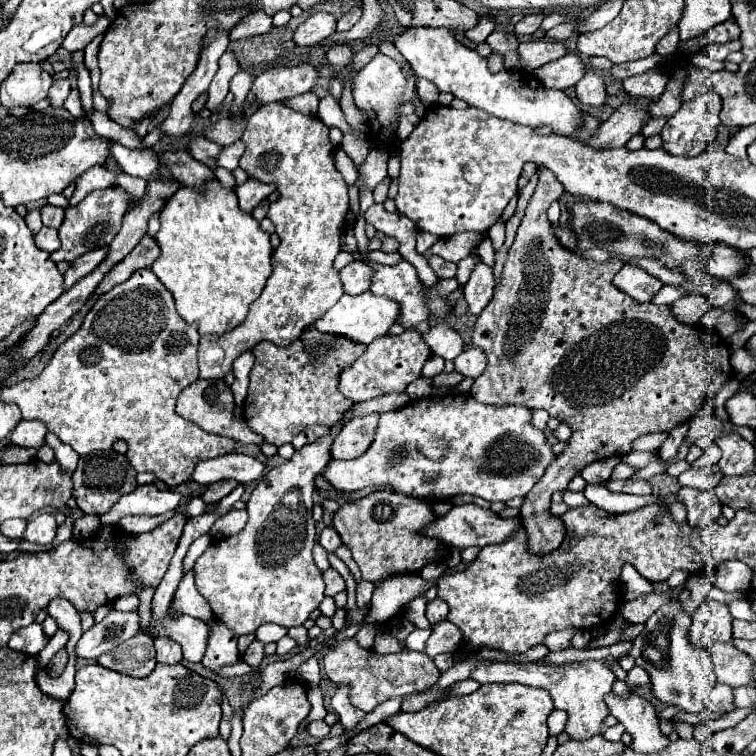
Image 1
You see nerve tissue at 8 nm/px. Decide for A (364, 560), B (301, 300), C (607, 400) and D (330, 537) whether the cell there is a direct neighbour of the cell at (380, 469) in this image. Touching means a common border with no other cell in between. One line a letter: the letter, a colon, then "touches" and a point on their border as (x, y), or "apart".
A: touches (408, 495)
B: apart
C: touches (499, 405)
D: apart

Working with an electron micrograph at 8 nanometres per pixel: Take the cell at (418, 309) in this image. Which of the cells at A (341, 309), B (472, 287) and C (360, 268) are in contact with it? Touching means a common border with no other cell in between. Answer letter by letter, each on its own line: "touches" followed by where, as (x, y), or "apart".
A: touches (389, 298)
B: apart
C: touches (372, 276)

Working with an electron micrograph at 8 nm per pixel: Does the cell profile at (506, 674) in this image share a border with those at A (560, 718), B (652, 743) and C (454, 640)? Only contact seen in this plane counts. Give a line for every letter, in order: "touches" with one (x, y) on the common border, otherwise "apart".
A: touches (567, 714)
B: touches (606, 702)
C: apart

